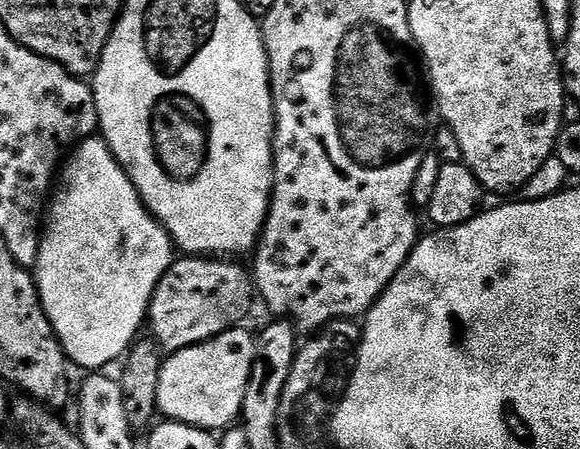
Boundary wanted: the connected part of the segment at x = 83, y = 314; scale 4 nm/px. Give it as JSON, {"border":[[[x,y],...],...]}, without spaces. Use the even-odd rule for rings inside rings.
{"border":[[[93,137],[79,144],[67,156],[54,187],[54,198],[47,204],[46,226],[34,268],[44,311],[64,346],[65,355],[75,366],[77,363],[80,367],[92,367],[88,369],[104,369],[107,363],[116,358],[117,362],[127,352],[141,334],[140,326],[145,326],[148,304],[158,281],[174,262],[172,251],[172,238],[149,213],[138,189],[103,138]]]}

